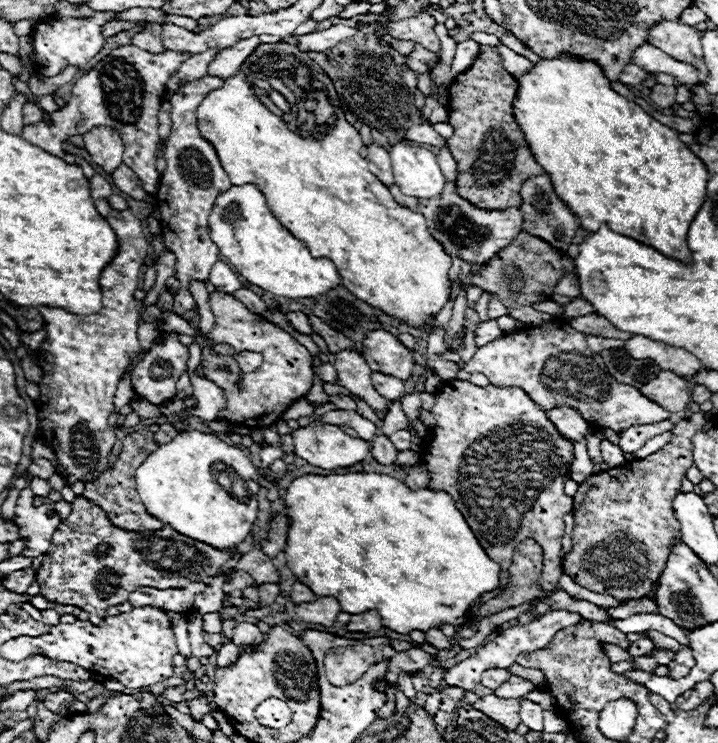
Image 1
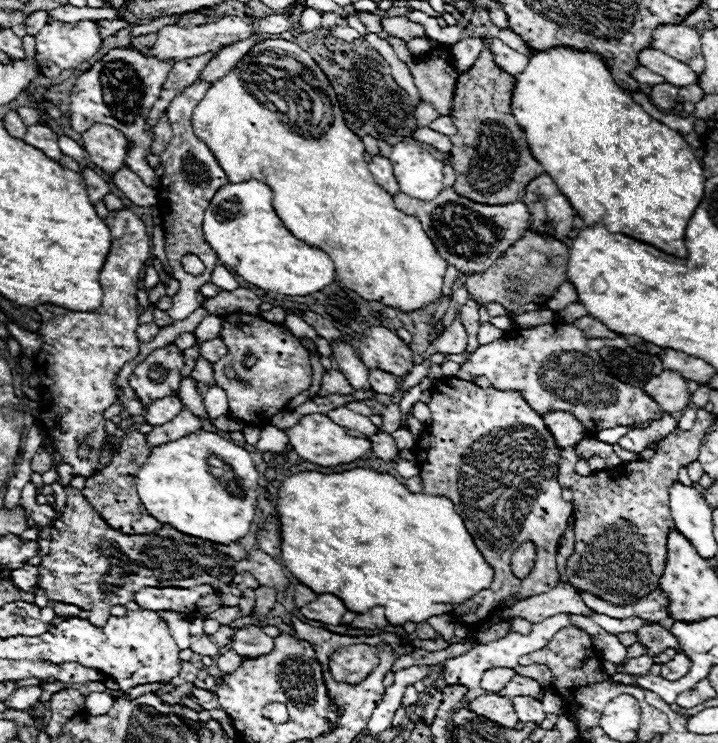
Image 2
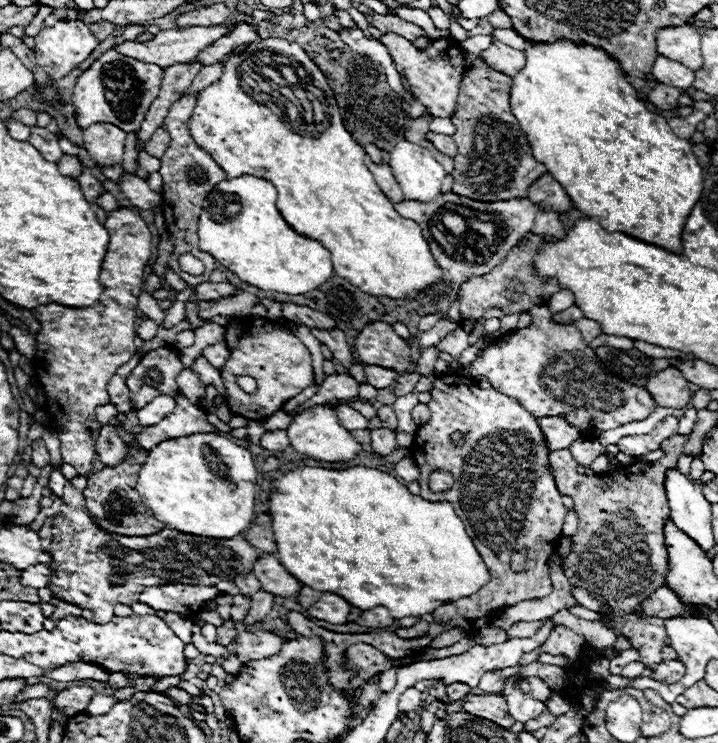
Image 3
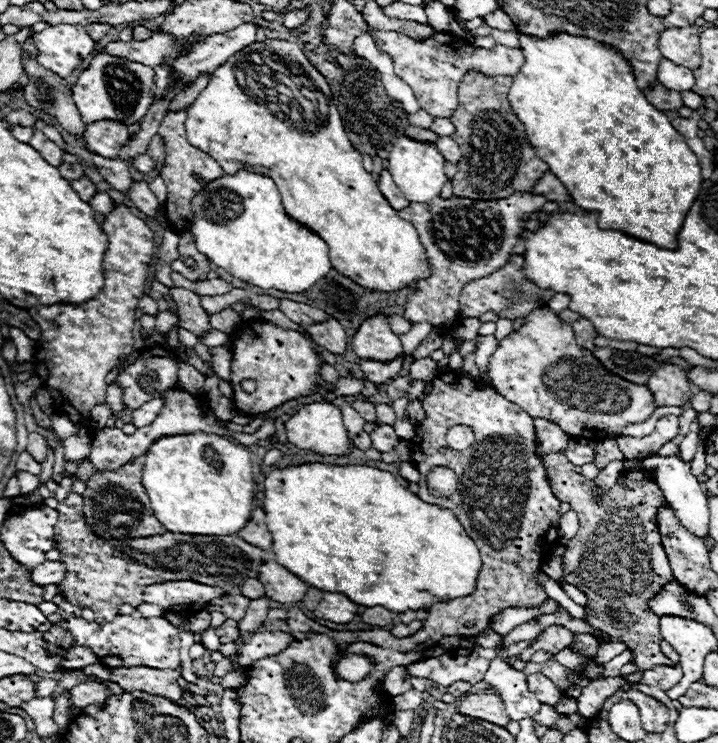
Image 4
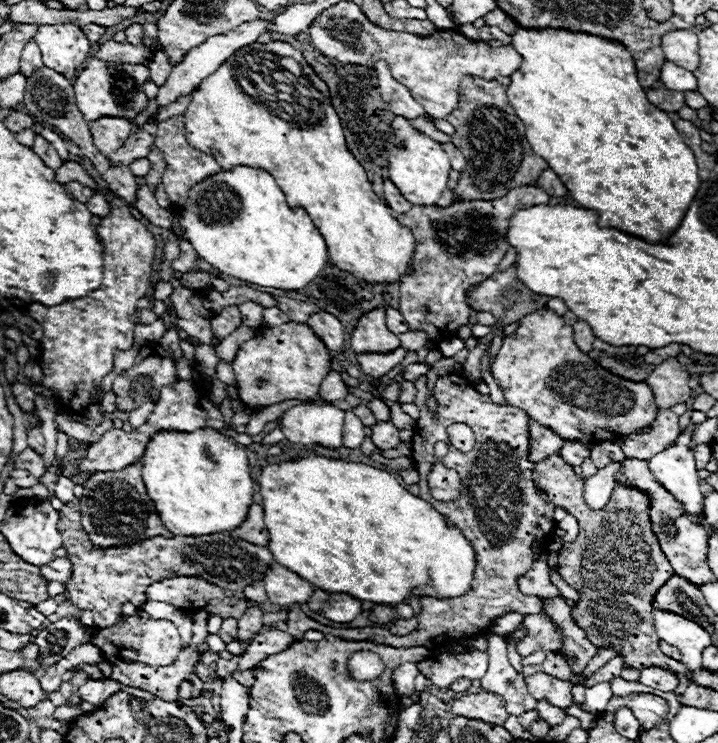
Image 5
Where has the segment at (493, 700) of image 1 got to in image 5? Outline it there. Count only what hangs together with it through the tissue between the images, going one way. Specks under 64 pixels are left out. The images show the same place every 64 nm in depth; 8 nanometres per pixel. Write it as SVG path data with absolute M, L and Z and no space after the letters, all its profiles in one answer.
M492 692L462 694L460 698L456 698L452 702L452 714L472 718L472 720L492 722L492 724L500 724L500 726L508 718L504 700L500 696L492 696Z

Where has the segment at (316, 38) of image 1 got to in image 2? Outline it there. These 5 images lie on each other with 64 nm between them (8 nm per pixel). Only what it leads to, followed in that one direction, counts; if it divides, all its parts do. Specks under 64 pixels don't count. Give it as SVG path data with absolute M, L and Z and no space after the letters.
M336 26L336 28L332 28L330 32L332 32L336 38L344 40L344 42L354 42L354 40L360 38L360 34L358 34L354 28L350 28L350 26Z

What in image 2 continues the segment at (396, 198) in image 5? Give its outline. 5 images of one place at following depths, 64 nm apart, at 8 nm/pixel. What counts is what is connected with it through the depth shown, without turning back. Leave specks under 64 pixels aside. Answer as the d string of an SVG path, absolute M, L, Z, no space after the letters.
M378 154L378 156L372 156L372 162L368 164L368 168L370 168L374 180L376 180L390 196L396 196L396 194L400 192L398 182L396 182L396 178L394 178L394 174L392 174L392 164L390 164L388 158L384 158L384 156L380 156L380 154Z

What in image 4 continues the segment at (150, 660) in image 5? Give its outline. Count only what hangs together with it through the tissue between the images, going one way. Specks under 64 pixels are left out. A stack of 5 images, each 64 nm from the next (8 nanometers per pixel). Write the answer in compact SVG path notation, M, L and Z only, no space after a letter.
M116 616L110 624L86 622L84 618L68 618L74 634L74 646L88 646L102 664L116 666L150 666L150 668L176 668L180 664L180 638L176 626L166 618L142 618L142 616Z

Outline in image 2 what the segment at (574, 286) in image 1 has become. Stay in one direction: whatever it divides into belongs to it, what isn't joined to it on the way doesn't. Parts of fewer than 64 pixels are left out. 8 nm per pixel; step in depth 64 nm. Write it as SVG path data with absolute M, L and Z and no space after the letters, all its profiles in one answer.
M564 282L564 284L552 294L552 298L546 302L546 306L548 306L548 310L552 310L552 312L560 312L560 310L564 310L566 306L574 304L576 300L578 300L578 296L576 296L574 286L568 284L568 282Z

